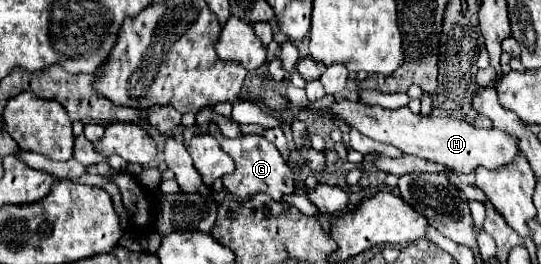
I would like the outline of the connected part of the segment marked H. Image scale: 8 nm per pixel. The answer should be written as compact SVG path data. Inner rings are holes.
M334 102L328 110L322 110L326 114L332 114L336 118L342 118L348 126L356 128L364 136L392 144L400 148L404 154L412 154L436 164L444 164L452 168L454 172L462 174L472 174L476 168L484 166L488 170L498 170L510 162L514 162L520 154L518 140L510 136L508 132L490 128L476 128L474 124L468 124L458 118L438 118L434 114L412 114L410 108L396 108L396 110L386 110L382 106L368 106L362 102Z

